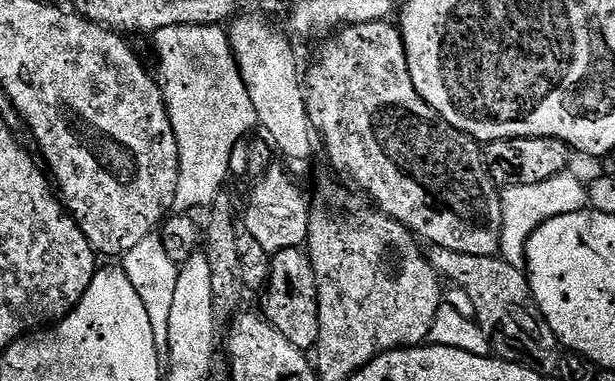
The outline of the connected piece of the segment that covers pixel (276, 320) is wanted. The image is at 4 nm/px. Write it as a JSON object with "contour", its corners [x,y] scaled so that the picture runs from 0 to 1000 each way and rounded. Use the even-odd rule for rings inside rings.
{"contour":[[[481,648],[444,661],[439,682],[439,722],[423,777],[426,777],[424,824],[462,885],[468,885],[468,895],[475,895],[481,916],[488,916],[493,927],[504,927],[515,913],[520,885],[517,761],[514,717],[504,693],[502,667],[493,664]]]}

